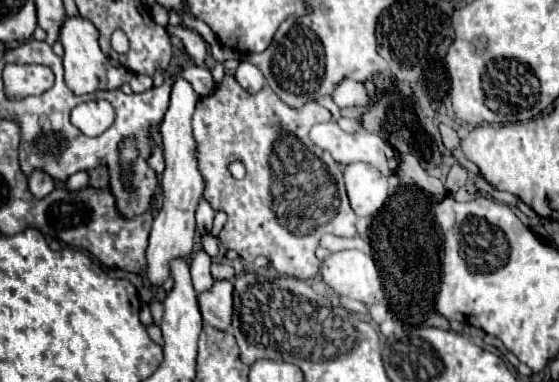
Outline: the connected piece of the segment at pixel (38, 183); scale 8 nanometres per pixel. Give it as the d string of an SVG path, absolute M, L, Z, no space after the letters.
M33 171L29 175L29 191L35 195L35 199L47 197L55 189L55 181L43 173L43 171Z

